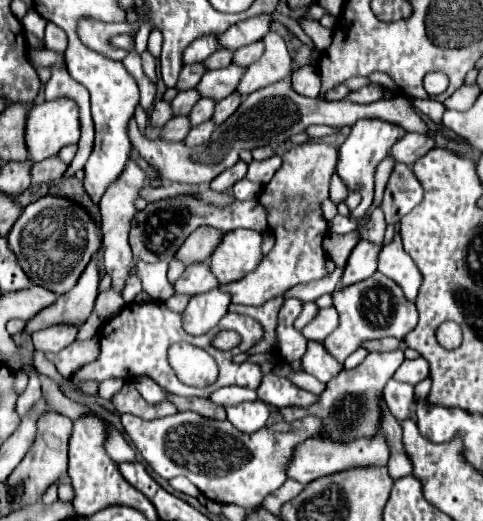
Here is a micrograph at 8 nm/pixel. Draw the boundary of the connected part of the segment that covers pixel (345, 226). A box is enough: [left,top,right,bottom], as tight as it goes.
[329,120,400,234]

